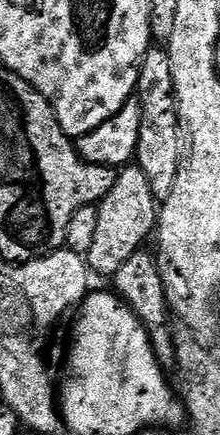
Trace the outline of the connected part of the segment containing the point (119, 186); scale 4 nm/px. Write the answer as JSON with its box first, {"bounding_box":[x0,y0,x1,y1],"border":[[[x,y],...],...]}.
{"bounding_box":[86,164,158,276],"border":[[[129,164],[119,171],[114,186],[99,203],[97,212],[97,231],[94,242],[86,255],[89,271],[93,275],[114,276],[130,256],[134,256],[143,246],[151,230],[158,226],[158,201],[152,195],[150,180],[136,164]]]}

